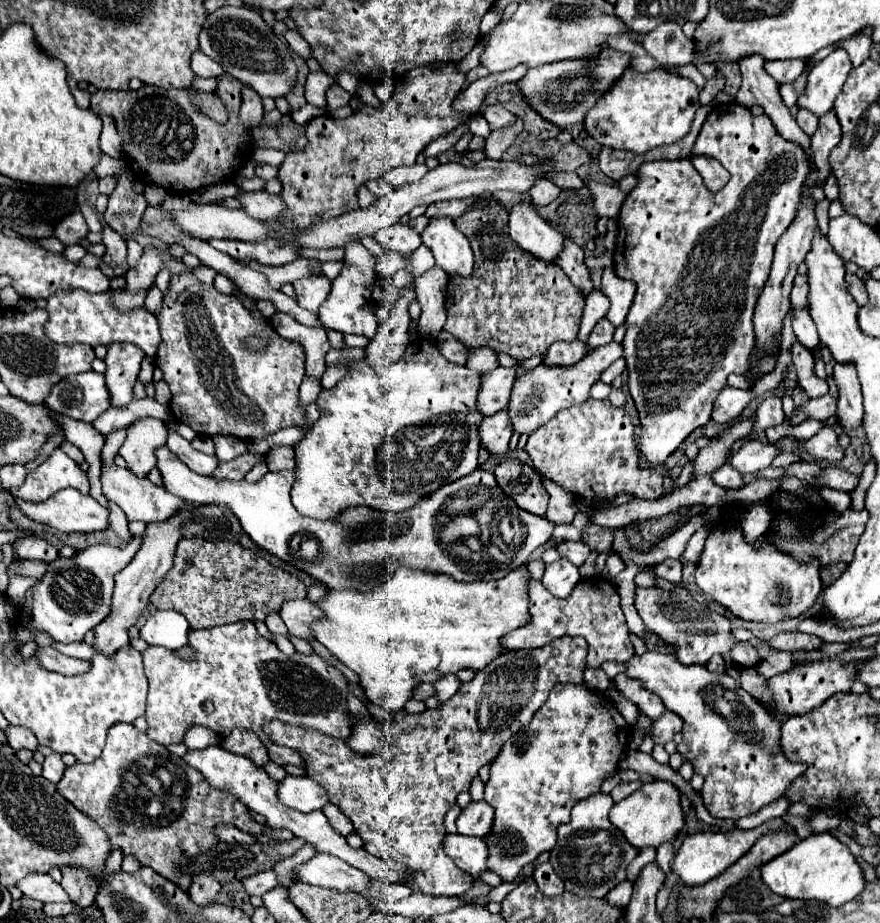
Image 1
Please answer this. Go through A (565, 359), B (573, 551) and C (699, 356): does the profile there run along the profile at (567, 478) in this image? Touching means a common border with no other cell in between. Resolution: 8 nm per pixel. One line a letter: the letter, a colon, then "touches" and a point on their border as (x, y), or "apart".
A: apart
B: apart
C: touches (641, 456)

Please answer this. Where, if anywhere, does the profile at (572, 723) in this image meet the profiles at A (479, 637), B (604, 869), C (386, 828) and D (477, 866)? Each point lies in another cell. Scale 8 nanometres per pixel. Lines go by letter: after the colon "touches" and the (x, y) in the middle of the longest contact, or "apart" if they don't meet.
A: apart
B: touches (569, 818)
C: touches (534, 714)
D: touches (488, 853)

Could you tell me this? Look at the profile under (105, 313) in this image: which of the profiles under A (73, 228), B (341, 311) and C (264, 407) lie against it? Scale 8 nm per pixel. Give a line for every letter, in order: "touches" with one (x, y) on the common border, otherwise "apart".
A: apart
B: apart
C: touches (160, 335)

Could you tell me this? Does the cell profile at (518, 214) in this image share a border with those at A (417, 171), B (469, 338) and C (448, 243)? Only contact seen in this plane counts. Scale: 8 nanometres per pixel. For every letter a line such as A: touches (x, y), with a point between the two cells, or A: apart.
A: apart
B: touches (520, 246)
C: apart

